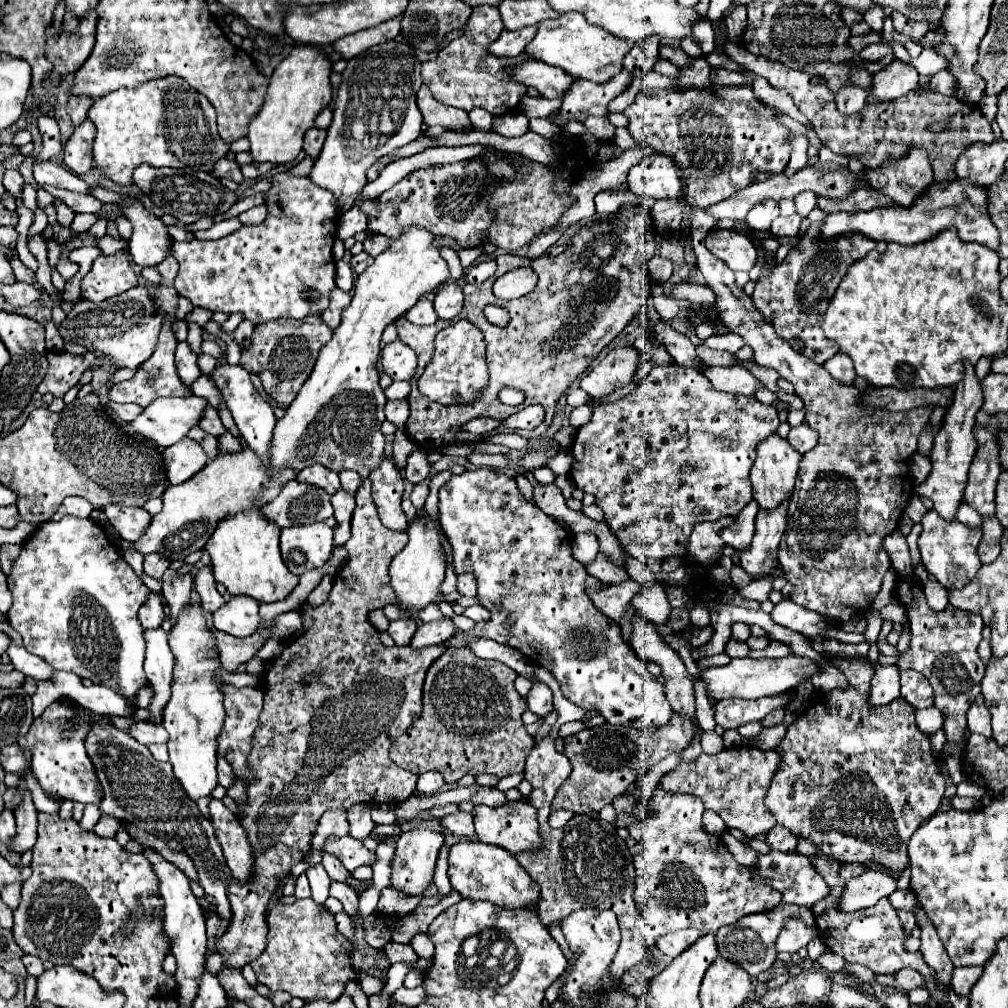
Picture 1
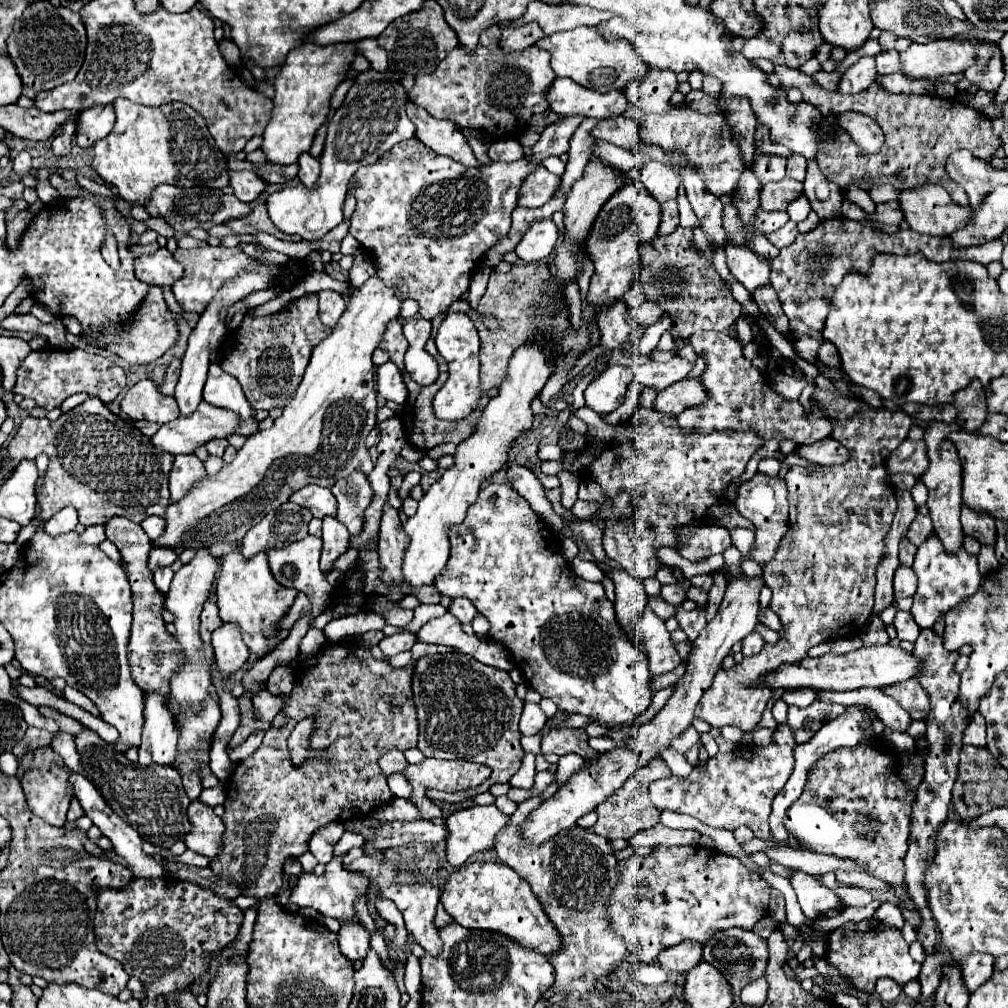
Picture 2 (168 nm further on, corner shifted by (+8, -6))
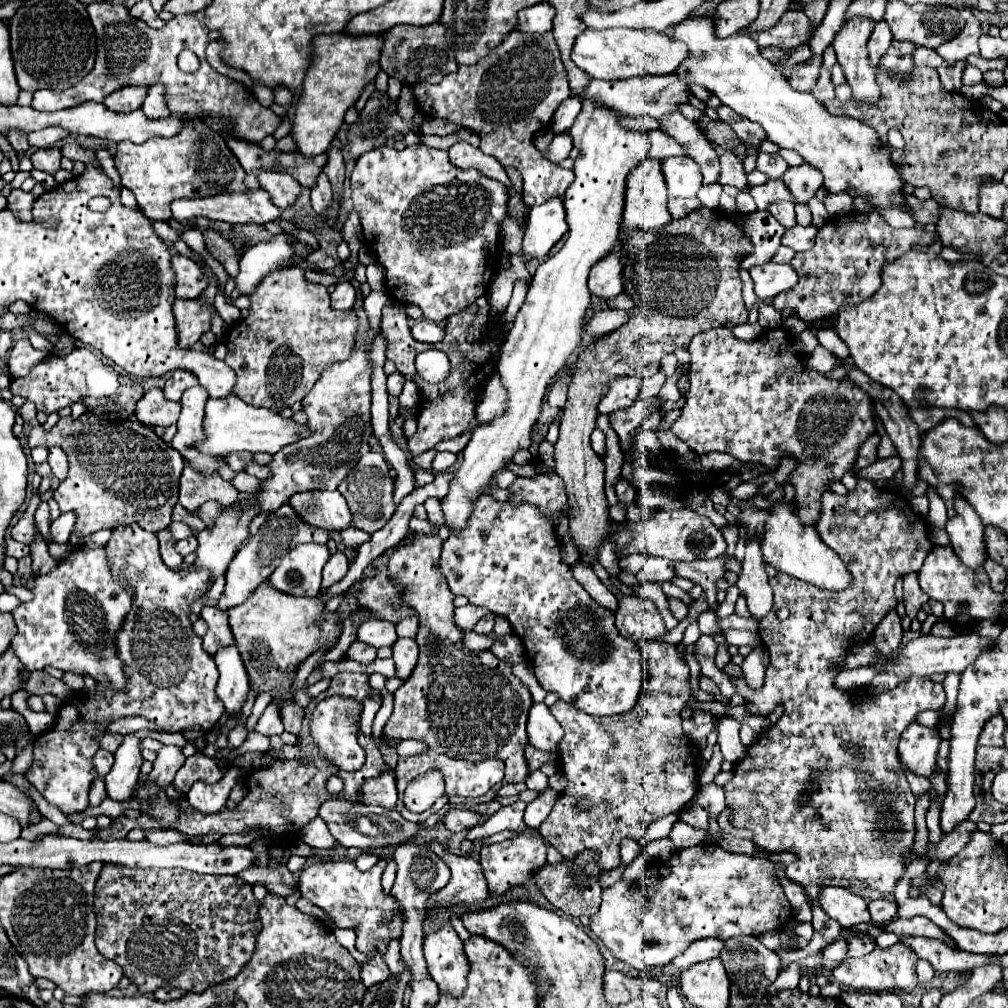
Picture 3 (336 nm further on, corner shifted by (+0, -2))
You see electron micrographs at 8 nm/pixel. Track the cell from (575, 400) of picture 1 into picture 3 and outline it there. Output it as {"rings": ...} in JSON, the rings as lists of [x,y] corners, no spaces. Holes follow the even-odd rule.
{"rings":[[[595,428],[595,430],[591,432],[591,448],[593,448],[599,456],[605,456],[605,434],[603,434],[599,428]]]}

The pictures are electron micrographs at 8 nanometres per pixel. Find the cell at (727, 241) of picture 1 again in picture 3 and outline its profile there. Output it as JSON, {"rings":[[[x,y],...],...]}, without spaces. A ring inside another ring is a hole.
{"rings":[[[773,260],[765,262],[763,266],[753,266],[749,270],[753,284],[755,284],[755,294],[759,300],[773,300],[779,292],[789,290],[797,284],[797,274],[789,264],[777,264]]]}

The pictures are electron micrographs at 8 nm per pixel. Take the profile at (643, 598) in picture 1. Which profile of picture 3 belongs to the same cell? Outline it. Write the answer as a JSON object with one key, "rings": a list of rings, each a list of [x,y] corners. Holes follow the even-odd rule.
{"rings":[[[647,642],[645,646],[647,654],[647,670],[649,680],[645,682],[643,696],[639,698],[637,706],[629,710],[629,714],[611,716],[611,718],[589,718],[589,714],[577,710],[575,706],[569,706],[563,700],[557,700],[549,710],[565,730],[557,750],[561,756],[561,772],[569,778],[567,790],[561,792],[559,800],[555,802],[549,818],[539,826],[541,834],[553,844],[565,858],[573,858],[573,854],[591,848],[599,854],[599,864],[603,870],[617,868],[621,864],[619,858],[619,840],[629,836],[633,840],[641,840],[651,826],[651,822],[681,810],[687,806],[687,802],[695,796],[695,788],[691,784],[695,774],[695,760],[699,750],[695,750],[693,742],[683,734],[681,730],[681,710],[685,702],[689,700],[689,666],[679,654],[675,644],[667,642]],[[579,796],[587,796],[593,800],[593,808],[585,814],[579,814],[579,808],[575,808],[575,802]]]}

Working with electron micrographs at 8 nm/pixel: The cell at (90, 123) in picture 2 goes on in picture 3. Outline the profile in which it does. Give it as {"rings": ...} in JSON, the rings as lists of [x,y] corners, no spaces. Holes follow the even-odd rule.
{"rings":[[[127,86],[127,88],[121,88],[113,94],[109,94],[109,98],[105,98],[105,106],[113,112],[133,112],[141,106],[143,98],[147,94],[147,88],[137,88],[137,86]]]}

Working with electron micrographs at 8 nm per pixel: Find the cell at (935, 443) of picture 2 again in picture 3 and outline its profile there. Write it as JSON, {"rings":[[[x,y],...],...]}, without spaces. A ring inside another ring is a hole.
{"rings":[[[965,498],[953,500],[957,516],[949,518],[945,530],[951,540],[953,552],[961,558],[963,564],[969,568],[977,568],[983,564],[987,552],[983,544],[983,522],[977,518],[977,512],[965,502]]]}

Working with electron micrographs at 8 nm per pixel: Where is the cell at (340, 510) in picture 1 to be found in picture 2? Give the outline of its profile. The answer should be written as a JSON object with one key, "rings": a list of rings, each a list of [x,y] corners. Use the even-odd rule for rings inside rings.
{"rings":[[[323,518],[323,554],[321,554],[321,570],[325,574],[331,572],[333,562],[347,552],[349,548],[349,532],[335,518]]]}

